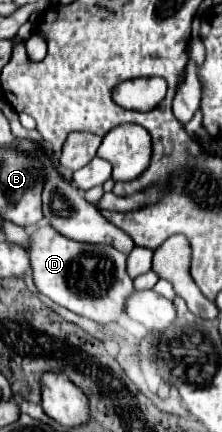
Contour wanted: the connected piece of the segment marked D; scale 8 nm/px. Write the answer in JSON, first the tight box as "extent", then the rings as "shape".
{"extent":[29,225,133,323],"shape":[[[41,225],[29,235],[29,259],[33,269],[33,281],[39,293],[53,303],[71,309],[77,315],[89,317],[97,323],[115,321],[125,307],[129,291],[133,291],[133,279],[127,275],[127,255],[109,245],[89,245],[67,239],[51,225]]]}

